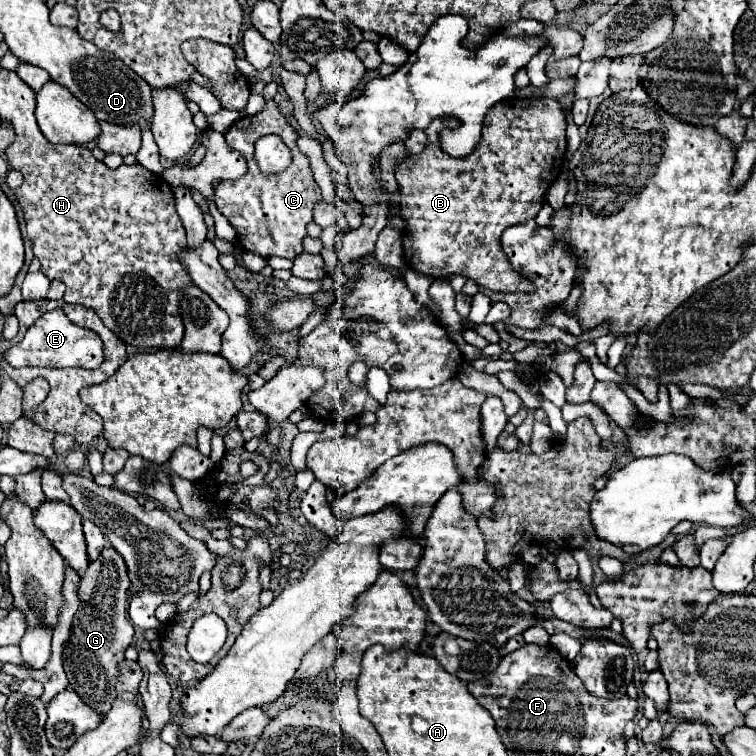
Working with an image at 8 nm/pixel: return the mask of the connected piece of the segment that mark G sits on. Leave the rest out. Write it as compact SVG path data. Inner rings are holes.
M104 548L100 558L90 562L86 574L80 580L80 600L82 602L80 602L80 608L72 622L72 636L64 644L64 670L66 670L70 684L74 686L76 694L102 716L110 710L110 706L116 698L114 682L116 682L116 674L118 674L118 662L124 658L124 650L130 646L130 642L134 638L134 624L126 612L128 610L128 588L130 588L130 580L128 580L126 564L122 560L122 556L118 552L114 552L114 548Z

